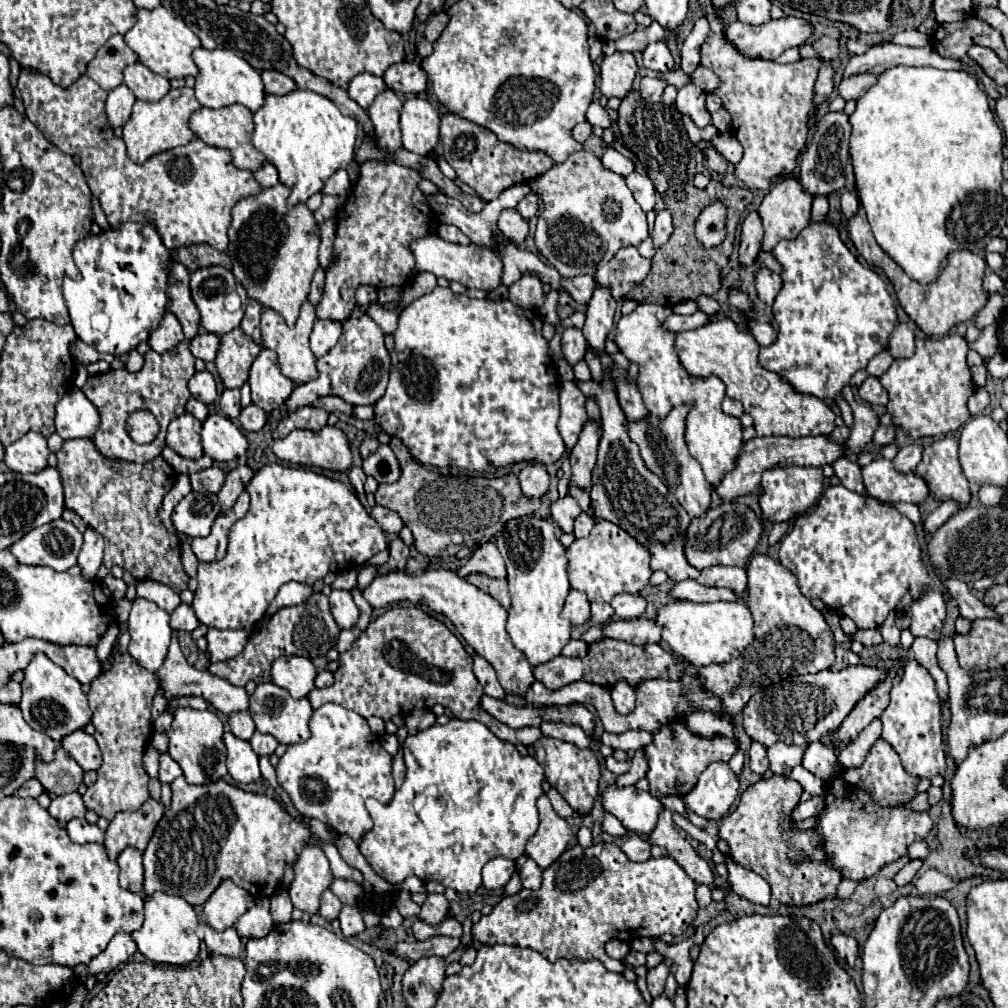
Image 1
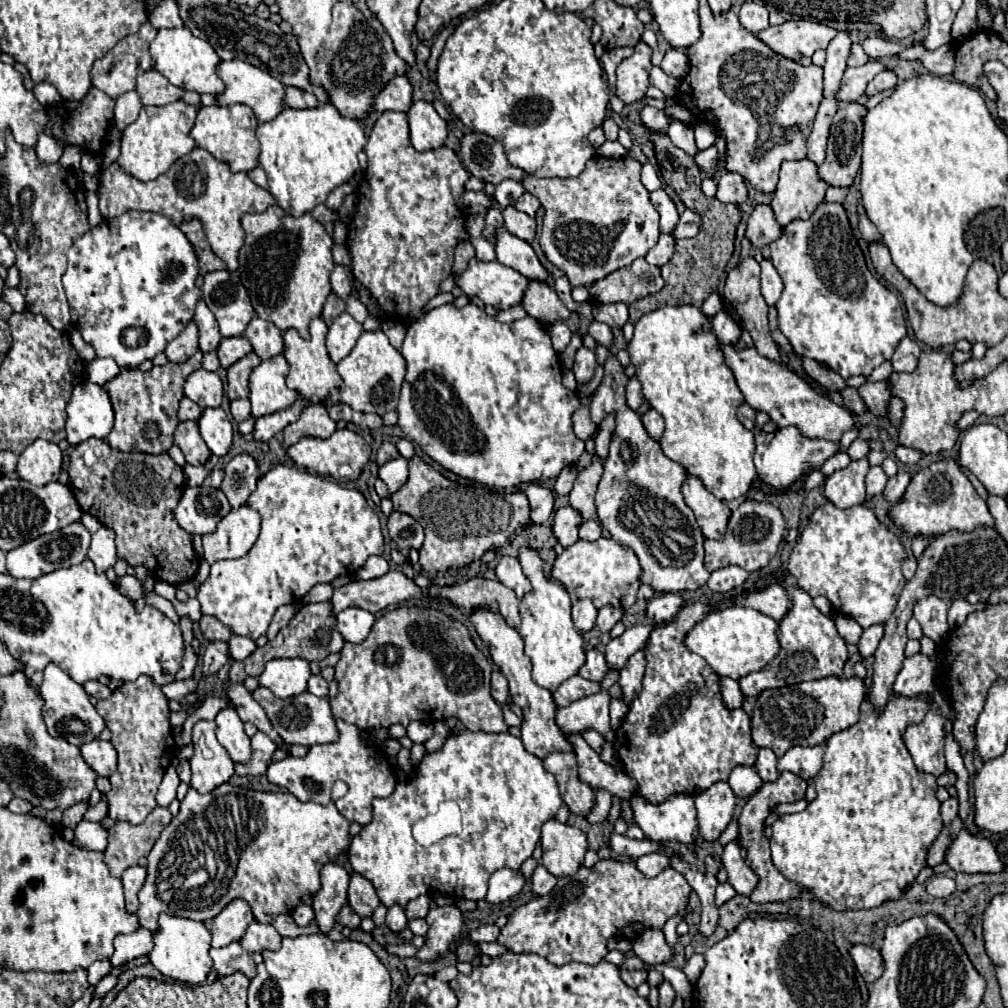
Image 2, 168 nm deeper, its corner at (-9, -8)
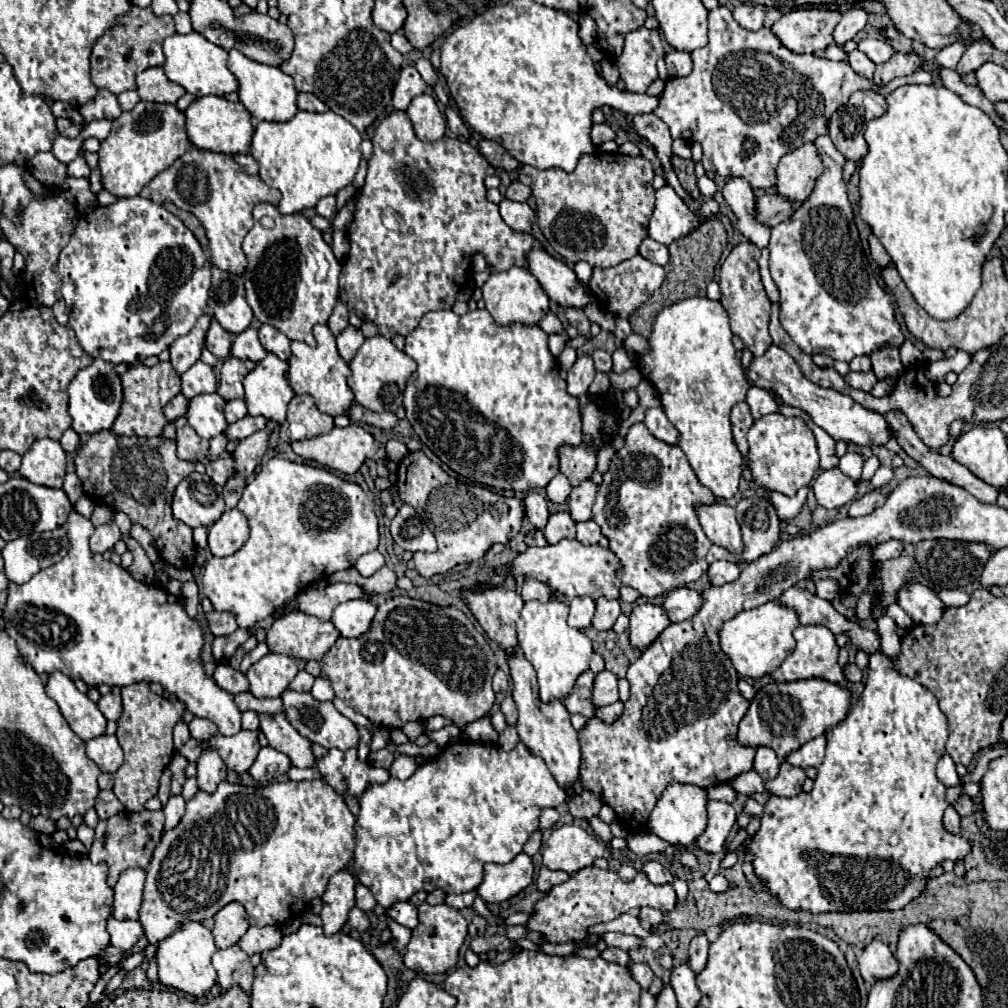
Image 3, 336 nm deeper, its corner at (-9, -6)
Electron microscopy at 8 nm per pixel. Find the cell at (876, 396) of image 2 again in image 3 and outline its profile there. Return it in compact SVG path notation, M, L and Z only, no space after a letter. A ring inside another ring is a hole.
M850 372L848 376L844 376L844 380L852 386L858 388L862 392L870 392L872 386L876 384L876 376L872 372Z

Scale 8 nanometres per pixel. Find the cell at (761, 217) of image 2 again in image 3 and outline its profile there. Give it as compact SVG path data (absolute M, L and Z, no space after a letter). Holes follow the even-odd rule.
M764 194L756 202L756 222L766 228L774 228L780 222L788 220L792 212L792 204L786 198L780 198L778 194Z

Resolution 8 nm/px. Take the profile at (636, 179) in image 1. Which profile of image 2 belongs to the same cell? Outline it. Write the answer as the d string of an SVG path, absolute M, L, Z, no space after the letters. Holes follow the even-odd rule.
M660 188L660 190L654 190L654 192L650 194L650 200L652 200L654 208L656 208L658 214L660 214L660 232L662 232L662 234L664 234L664 232L672 234L674 228L676 228L676 224L678 224L678 212L676 212L676 206L674 206L672 198Z

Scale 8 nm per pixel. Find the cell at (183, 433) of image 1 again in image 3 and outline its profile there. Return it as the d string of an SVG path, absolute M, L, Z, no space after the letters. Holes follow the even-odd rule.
M182 416L174 422L176 426L176 446L178 446L178 458L188 462L200 462L208 456L208 440L200 438L192 426L188 424L188 418Z

